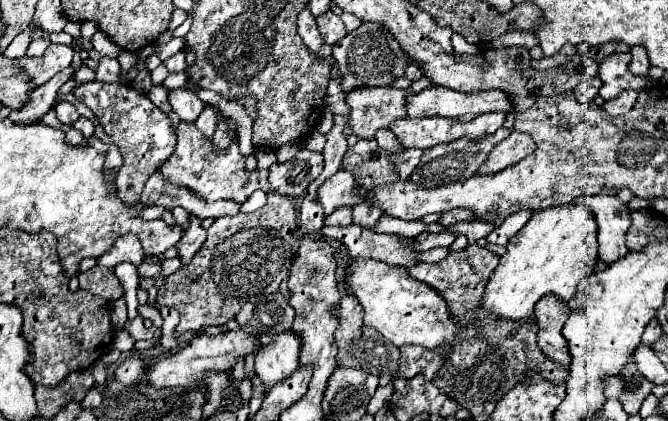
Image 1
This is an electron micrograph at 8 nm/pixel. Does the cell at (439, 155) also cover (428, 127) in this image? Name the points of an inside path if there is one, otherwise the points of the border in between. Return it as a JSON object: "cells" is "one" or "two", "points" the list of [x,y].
{"cells":"two","points":[[425,151],[438,144],[456,141],[458,138],[481,138],[488,134],[494,134],[496,130],[503,127]]}

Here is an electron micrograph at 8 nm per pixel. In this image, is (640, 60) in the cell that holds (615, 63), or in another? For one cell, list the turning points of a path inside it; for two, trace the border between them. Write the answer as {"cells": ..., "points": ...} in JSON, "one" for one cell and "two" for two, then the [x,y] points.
{"cells":"two","points":[[630,52],[630,54],[632,55],[632,61],[629,65],[630,72],[632,72],[632,74],[637,74],[638,76],[648,75]]}

